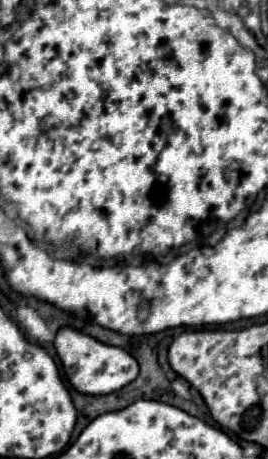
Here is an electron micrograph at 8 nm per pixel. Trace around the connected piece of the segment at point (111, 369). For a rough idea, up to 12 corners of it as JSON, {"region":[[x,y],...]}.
{"region":[[78,330],[54,340],[80,394],[112,394],[138,362]]}

